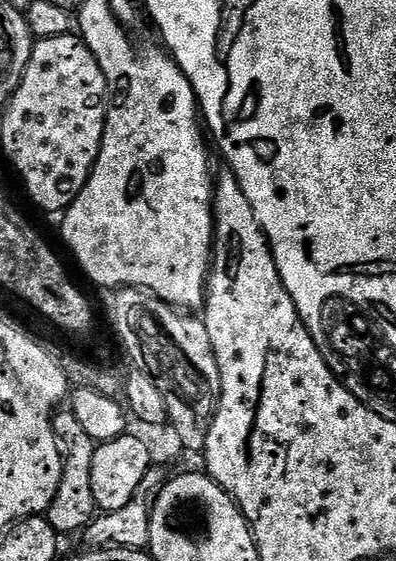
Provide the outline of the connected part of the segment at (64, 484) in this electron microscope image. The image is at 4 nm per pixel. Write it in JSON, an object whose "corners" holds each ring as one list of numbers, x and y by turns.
{"corners":[[59,411,54,421,55,431,58,433,59,437,65,440,64,459,62,462,62,481,56,490,56,498,52,498,50,507,46,509,44,515,46,521,48,521,59,534,66,534,66,532,81,533,94,521,94,517,98,512,96,494,94,494,92,490,92,464,96,441,90,437,88,430,84,430,84,426,74,417,73,411]]}

